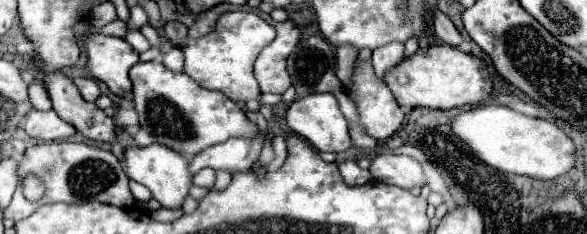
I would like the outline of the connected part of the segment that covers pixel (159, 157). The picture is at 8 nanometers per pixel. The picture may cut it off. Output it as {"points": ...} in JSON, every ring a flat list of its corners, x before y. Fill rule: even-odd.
{"points":[[149,145,149,147,129,147,125,151,123,169,129,179,145,185,151,195,163,205,163,207,181,207,183,199,189,193,189,187,193,185,193,175,187,169,187,159,179,155,177,151,171,151,163,145]]}

